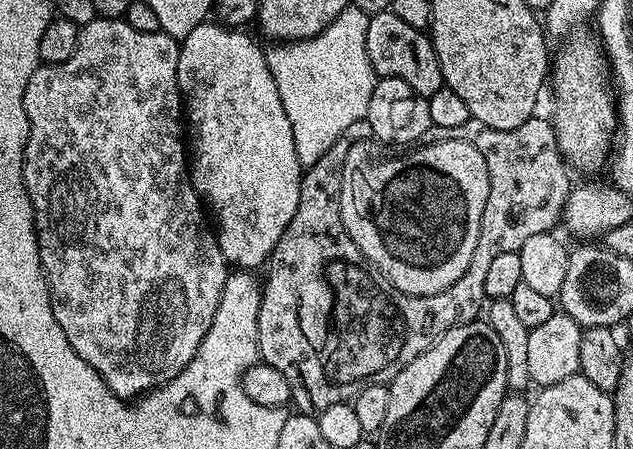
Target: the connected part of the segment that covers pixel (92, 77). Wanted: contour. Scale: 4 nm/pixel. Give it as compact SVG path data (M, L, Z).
M96 17L80 28L77 51L73 51L65 63L40 64L33 71L23 100L25 115L29 119L29 139L23 152L23 182L35 212L35 234L41 267L51 292L53 319L57 319L57 327L65 331L65 339L69 339L73 351L77 351L77 355L81 355L81 359L85 359L85 363L89 363L89 367L103 377L105 384L124 399L138 399L144 393L172 381L181 375L181 371L185 371L185 367L189 367L193 355L197 355L197 347L201 347L201 339L205 339L213 323L213 315L217 315L221 287L225 287L229 272L216 230L209 224L204 202L191 185L189 153L183 150L185 125L181 120L181 94L177 79L179 47L180 42L176 38L162 31L137 31L129 27L126 19L114 21Z

